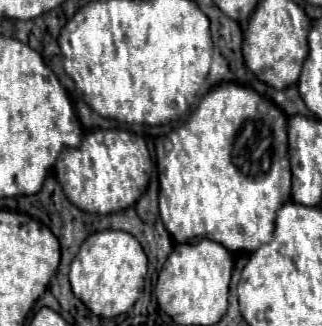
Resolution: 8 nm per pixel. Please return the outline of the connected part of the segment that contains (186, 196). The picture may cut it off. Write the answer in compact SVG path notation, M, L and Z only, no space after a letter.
M233 82L217 84L217 86L203 96L199 108L189 116L189 120L183 126L179 126L179 128L156 140L156 155L159 179L159 216L161 216L167 232L173 236L173 240L177 244L187 244L187 242L197 242L201 238L209 238L213 242L223 244L229 252L237 252L237 250L253 252L261 244L273 240L275 214L277 214L277 210L283 204L287 204L291 200L291 170L289 170L289 158L287 158L287 116L283 116L283 112L275 104L265 106L265 110L261 112L261 96L255 90L239 86L239 84L233 84Z

